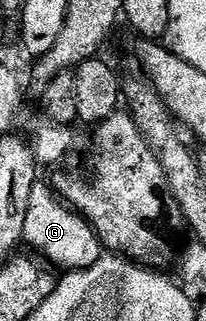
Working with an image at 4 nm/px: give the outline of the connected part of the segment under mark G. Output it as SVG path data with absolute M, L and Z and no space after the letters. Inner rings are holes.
M38 183L31 187L31 200L27 206L27 224L23 227L23 235L24 244L30 245L38 258L44 259L57 271L89 269L99 263L103 256L103 246L97 232L76 209L61 200L52 184Z

